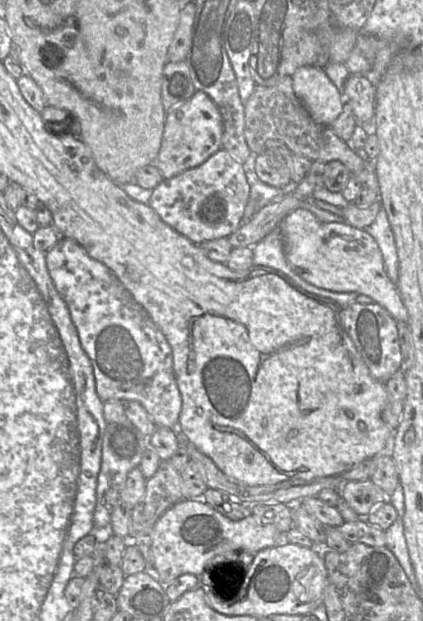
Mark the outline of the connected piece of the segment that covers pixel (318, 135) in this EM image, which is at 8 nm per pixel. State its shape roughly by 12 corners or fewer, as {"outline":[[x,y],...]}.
{"outline":[[291,76],[255,85],[244,103],[256,154],[283,142],[312,161],[375,171],[330,126],[317,124]]}

